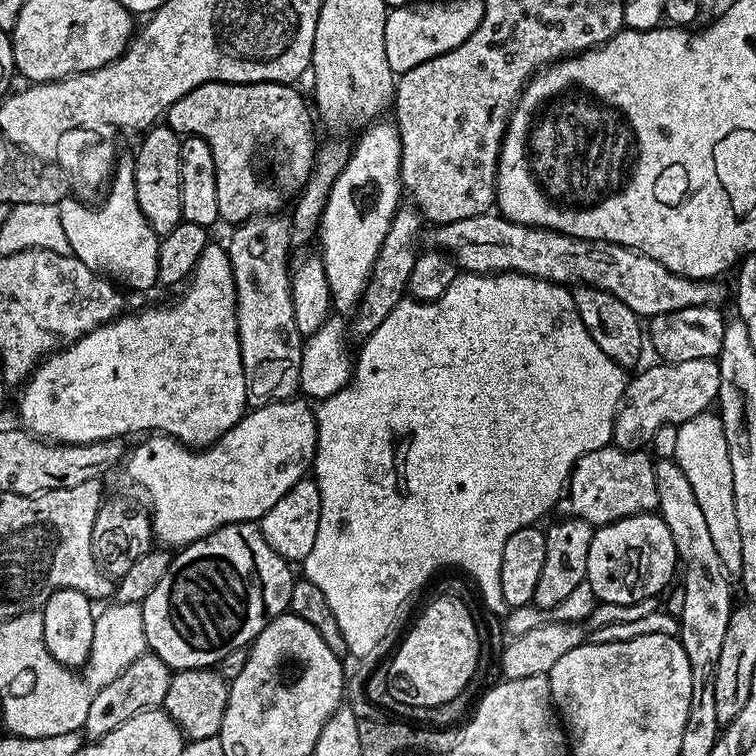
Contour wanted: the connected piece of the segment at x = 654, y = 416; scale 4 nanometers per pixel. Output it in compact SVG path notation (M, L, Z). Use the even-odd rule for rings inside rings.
M694 358L691 362L656 362L627 383L616 421L612 427L612 444L617 448L640 450L651 441L663 424L687 424L690 418L709 411L716 404L718 366L713 358Z

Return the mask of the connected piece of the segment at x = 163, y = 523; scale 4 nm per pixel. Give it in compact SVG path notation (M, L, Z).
M289 398L287 400L275 400L272 404L262 404L253 407L251 410L245 411L244 417L225 436L219 436L216 439L216 443L201 447L199 450L195 447L182 444L180 441L172 439L171 436L163 434L149 435L147 437L149 440L145 444L142 444L142 450L146 454L146 475L144 475L144 484L142 486L152 498L150 515L152 518L153 537L159 543L161 540L164 543L161 545L165 549L179 550L186 547L190 541L200 540L203 536L209 536L211 532L227 524L247 524L249 522L260 521L266 514L266 510L270 510L270 506L274 506L274 502L278 502L278 498L282 498L282 494L286 494L300 480L305 479L313 467L316 458L316 413L311 407L308 409L303 402L305 403L300 398Z

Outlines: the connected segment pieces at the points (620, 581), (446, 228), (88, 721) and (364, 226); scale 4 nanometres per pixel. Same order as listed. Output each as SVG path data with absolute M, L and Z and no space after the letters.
M644 512L640 516L622 518L613 524L601 524L592 533L590 558L586 558L588 582L593 587L599 603L634 603L651 596L659 597L672 580L672 571L677 571L678 561L674 550L674 538L666 530L666 522L658 514Z
M492 212L441 224L431 230L432 240L436 243L433 245L451 256L456 261L457 269L468 274L517 272L539 280L550 280L553 284L606 290L614 294L614 298L622 298L622 302L626 302L626 306L630 306L630 310L642 318L690 306L723 305L724 288L719 279L691 280L679 276L666 270L660 260L650 258L645 252L635 252L614 242L574 238L561 232L552 232L549 228L519 224Z
M145 651L144 655L134 658L110 686L102 686L98 694L94 694L94 702L90 702L90 710L84 719L83 735L89 741L95 742L102 739L114 726L122 726L126 718L134 718L134 714L145 712L147 708L159 708L166 698L166 690L170 690L173 669L168 668L162 658L152 651Z
M376 122L359 133L352 156L334 182L322 214L321 244L326 282L330 282L332 306L337 313L351 313L372 276L374 260L383 246L390 222L402 203L400 183L400 135L395 123Z

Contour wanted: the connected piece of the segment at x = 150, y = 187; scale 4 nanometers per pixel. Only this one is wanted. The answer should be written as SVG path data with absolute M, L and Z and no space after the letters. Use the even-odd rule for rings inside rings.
M153 126L143 133L144 141L134 152L136 161L136 193L146 222L156 231L157 236L170 234L174 226L184 220L182 214L182 174L180 173L181 137L167 126Z

